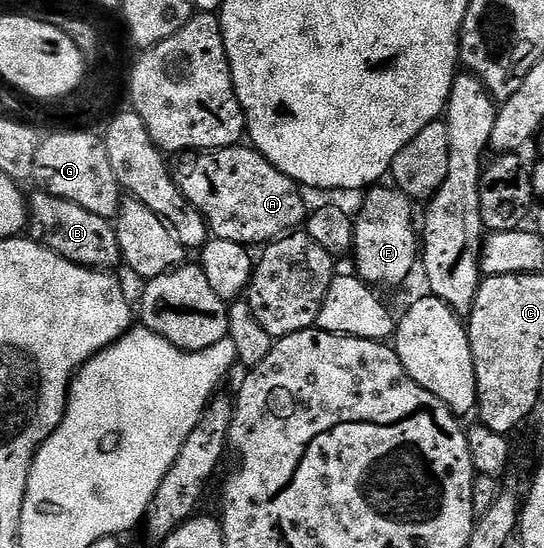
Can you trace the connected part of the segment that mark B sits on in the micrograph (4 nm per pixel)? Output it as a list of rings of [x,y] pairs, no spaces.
[[[46,191],[38,192],[29,197],[29,233],[34,240],[87,269],[115,271],[120,268],[121,243],[117,243],[117,231],[108,218],[93,215],[93,211],[85,211],[85,207],[69,203],[69,199],[55,197]]]

